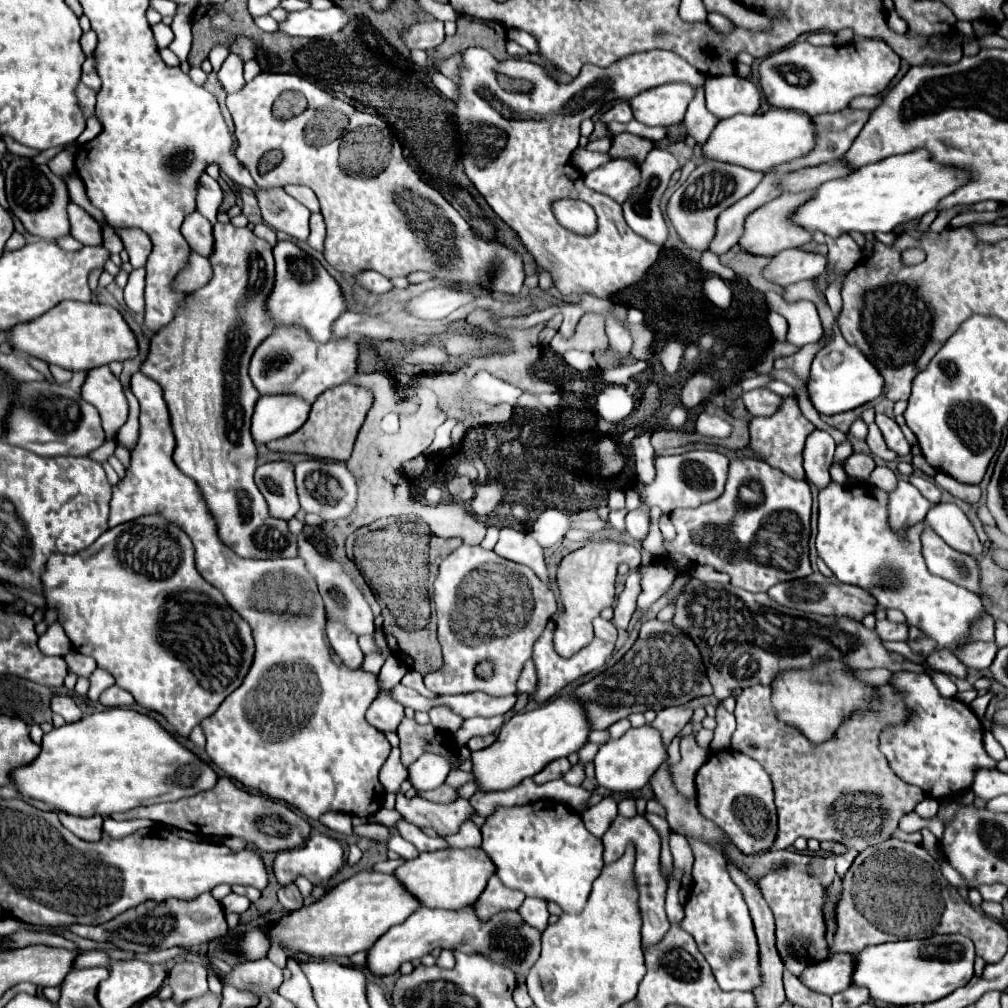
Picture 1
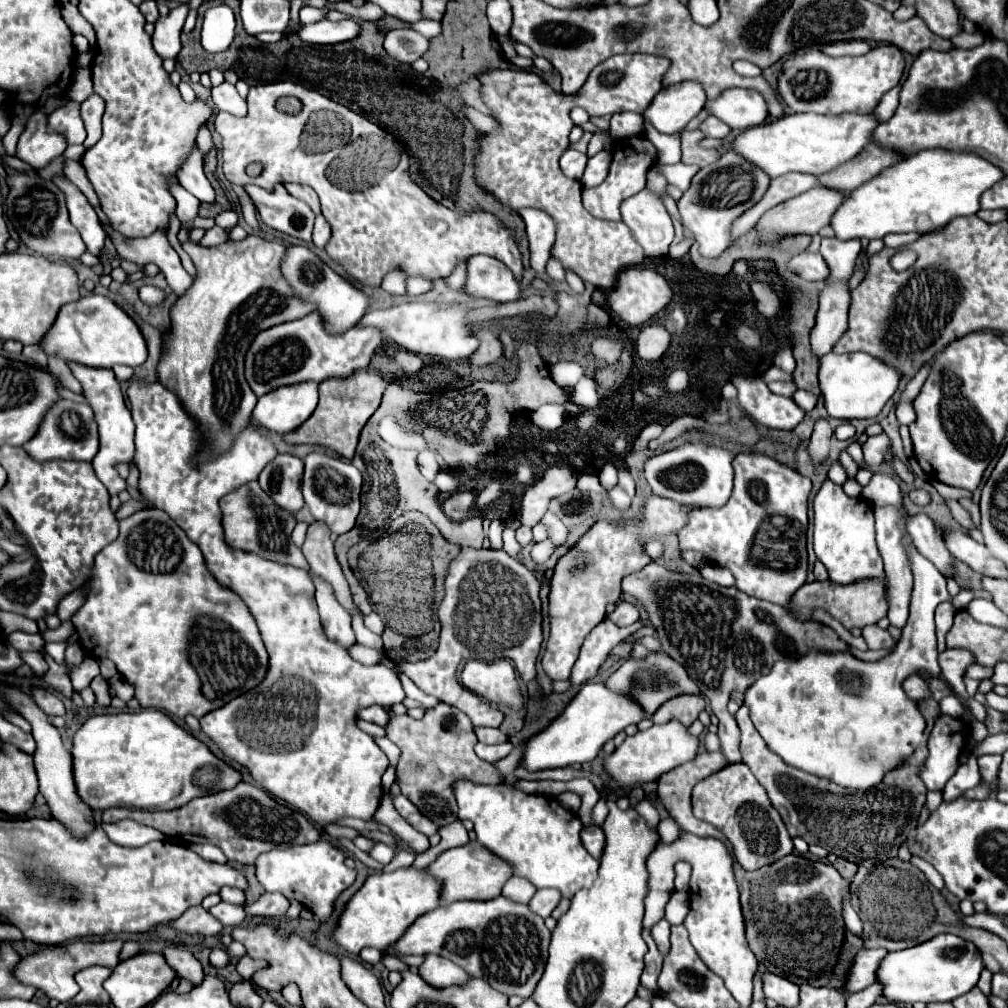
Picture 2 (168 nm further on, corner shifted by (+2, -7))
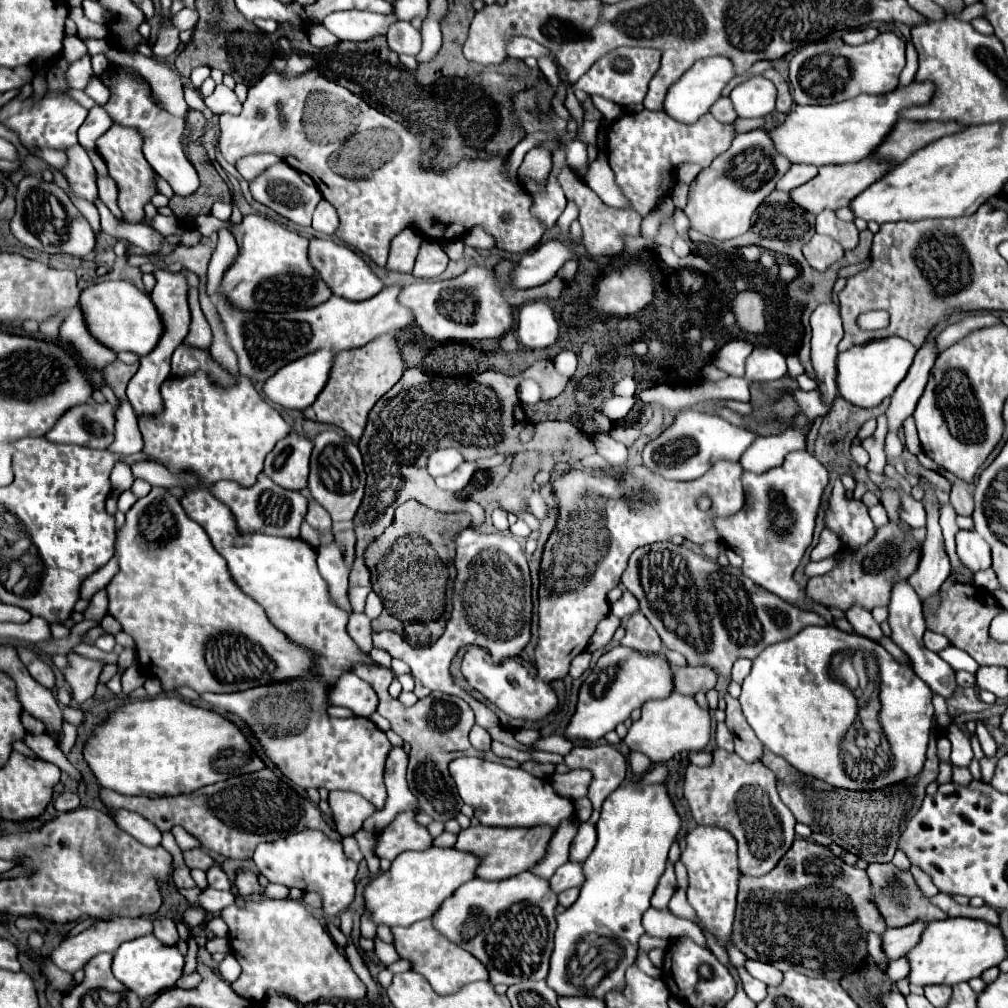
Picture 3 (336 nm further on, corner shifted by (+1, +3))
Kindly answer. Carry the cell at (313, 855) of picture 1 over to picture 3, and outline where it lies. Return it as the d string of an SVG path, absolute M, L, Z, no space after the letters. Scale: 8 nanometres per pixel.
M300 831L290 837L262 843L254 851L254 863L270 883L320 893L323 909L329 915L339 915L354 901L354 877L358 865L344 855L340 841L332 841L320 831Z

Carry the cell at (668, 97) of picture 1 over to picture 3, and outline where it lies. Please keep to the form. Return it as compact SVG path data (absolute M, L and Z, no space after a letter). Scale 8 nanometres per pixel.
M706 57L702 61L696 61L692 65L690 71L686 71L678 83L674 83L666 95L664 101L664 111L682 121L682 123L694 123L698 121L698 117L702 117L706 111L710 111L710 105L714 105L714 101L718 101L722 97L724 87L728 85L728 81L734 77L734 65L728 57Z

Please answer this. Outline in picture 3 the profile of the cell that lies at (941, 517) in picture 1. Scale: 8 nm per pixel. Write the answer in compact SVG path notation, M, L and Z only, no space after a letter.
M958 531L956 553L958 553L960 563L964 567L968 567L972 573L990 569L990 565L992 565L990 547L976 531Z

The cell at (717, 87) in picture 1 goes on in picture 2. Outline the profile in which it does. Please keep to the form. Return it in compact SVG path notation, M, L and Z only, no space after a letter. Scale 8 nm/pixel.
M725 89L717 99L705 103L705 109L727 123L731 129L745 131L761 125L769 115L765 99L755 89Z

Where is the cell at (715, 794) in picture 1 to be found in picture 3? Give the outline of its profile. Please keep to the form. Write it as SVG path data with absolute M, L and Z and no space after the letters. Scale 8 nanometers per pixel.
M724 749L714 751L714 761L708 767L696 767L690 765L686 771L686 783L684 783L684 797L690 805L692 817L698 825L714 825L720 829L726 829L734 835L738 841L738 867L742 875L754 875L762 877L778 865L782 855L790 849L794 841L794 825L798 823L792 815L792 811L782 803L776 791L776 775L766 769L762 763L746 763L736 753L728 753Z

